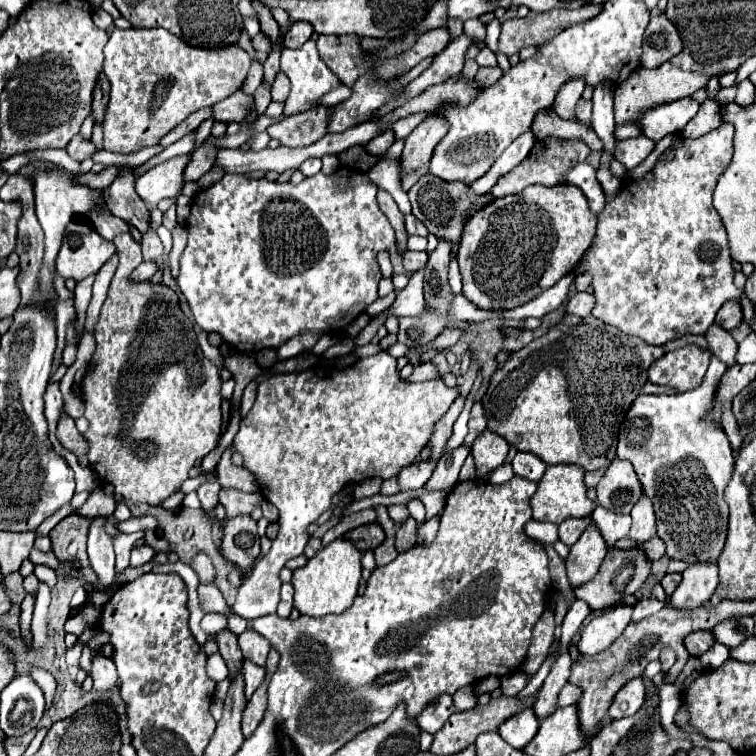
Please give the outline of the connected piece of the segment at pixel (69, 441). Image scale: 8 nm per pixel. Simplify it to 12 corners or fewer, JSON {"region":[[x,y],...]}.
{"region":[[68,414],[58,420],[58,440],[76,456],[86,454],[86,442]]}

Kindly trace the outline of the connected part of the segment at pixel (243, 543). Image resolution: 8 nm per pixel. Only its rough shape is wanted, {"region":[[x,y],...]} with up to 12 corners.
{"region":[[250,514],[224,520],[220,552],[242,570],[260,552]]}

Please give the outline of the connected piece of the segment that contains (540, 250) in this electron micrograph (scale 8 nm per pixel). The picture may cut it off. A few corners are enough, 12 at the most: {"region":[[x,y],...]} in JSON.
{"region":[[576,186],[524,188],[468,220],[456,260],[482,310],[576,268],[596,214]]}

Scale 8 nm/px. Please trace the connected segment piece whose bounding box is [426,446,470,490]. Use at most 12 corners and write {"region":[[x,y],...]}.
{"region":[[470,448],[444,454],[426,482],[430,490],[456,486]]}

